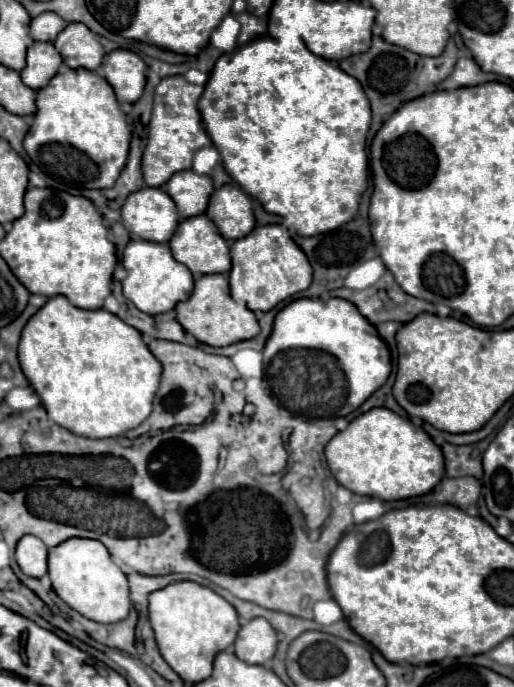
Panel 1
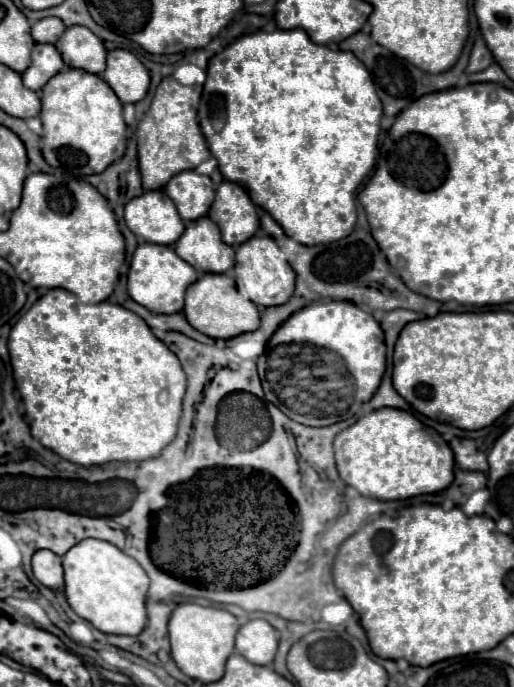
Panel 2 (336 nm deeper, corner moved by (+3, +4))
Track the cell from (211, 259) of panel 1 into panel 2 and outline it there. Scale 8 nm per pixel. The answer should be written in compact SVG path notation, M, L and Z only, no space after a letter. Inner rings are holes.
M208 216L194 220L192 224L186 224L184 234L176 242L176 254L200 272L222 274L222 272L228 272L234 266L234 248L222 242L220 228L216 228L216 224L212 224L212 220Z

